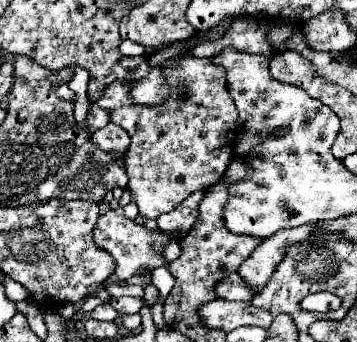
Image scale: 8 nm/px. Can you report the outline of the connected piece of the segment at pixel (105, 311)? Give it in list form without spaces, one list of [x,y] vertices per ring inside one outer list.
[[[100,304],[100,306],[96,306],[96,308],[92,310],[90,316],[92,316],[94,320],[108,320],[108,322],[112,322],[112,320],[118,318],[118,312],[116,312],[112,306],[108,306],[108,304]]]

